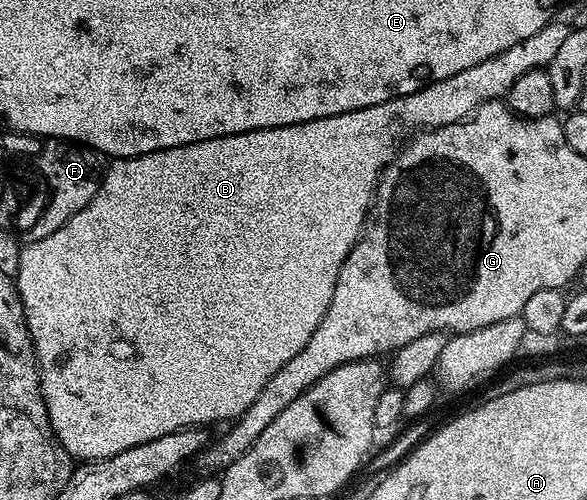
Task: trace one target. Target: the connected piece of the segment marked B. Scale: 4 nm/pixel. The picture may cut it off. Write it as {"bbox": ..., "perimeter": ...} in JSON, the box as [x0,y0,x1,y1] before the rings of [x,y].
{"bbox":[16,21,571,461],"perimeter":[[[566,21],[548,22],[544,29],[532,33],[532,37],[524,37],[524,41],[496,53],[496,57],[488,57],[488,61],[480,61],[480,65],[472,65],[472,69],[456,73],[456,77],[444,77],[435,83],[427,82],[411,95],[399,95],[380,105],[316,121],[245,131],[127,159],[114,159],[111,167],[109,164],[105,168],[102,183],[92,201],[88,201],[80,213],[60,225],[56,233],[48,233],[48,237],[40,241],[26,243],[20,253],[16,286],[26,314],[30,340],[34,343],[34,356],[38,358],[42,400],[48,409],[54,436],[61,447],[78,461],[107,459],[116,453],[124,453],[124,449],[155,441],[158,437],[186,427],[205,428],[208,423],[218,423],[221,419],[233,421],[243,415],[248,405],[260,397],[260,389],[264,389],[264,385],[268,385],[268,381],[272,381],[272,377],[276,377],[276,373],[280,373],[280,369],[288,365],[288,361],[292,361],[292,357],[296,357],[304,345],[308,345],[312,333],[316,333],[316,325],[320,325],[324,313],[328,313],[340,265],[344,265],[348,253],[362,236],[374,202],[378,177],[394,160],[403,140],[423,129],[469,119],[480,105],[501,100],[518,77],[537,67],[549,68],[552,57],[556,57],[560,44],[567,39],[571,29],[571,24]]]}

